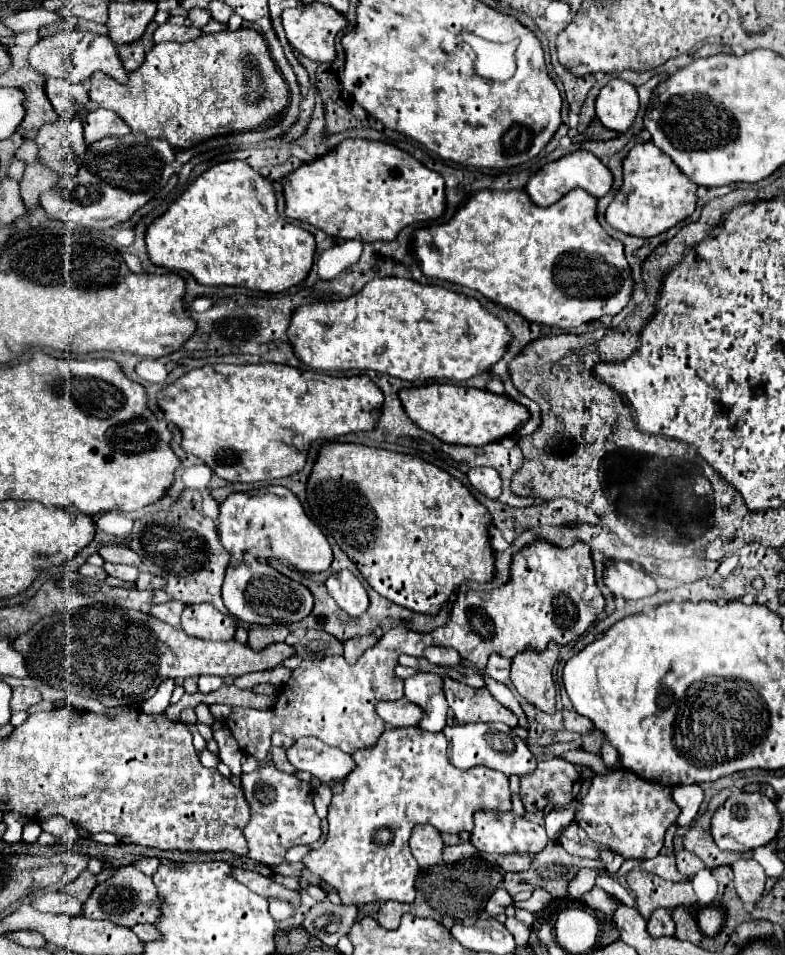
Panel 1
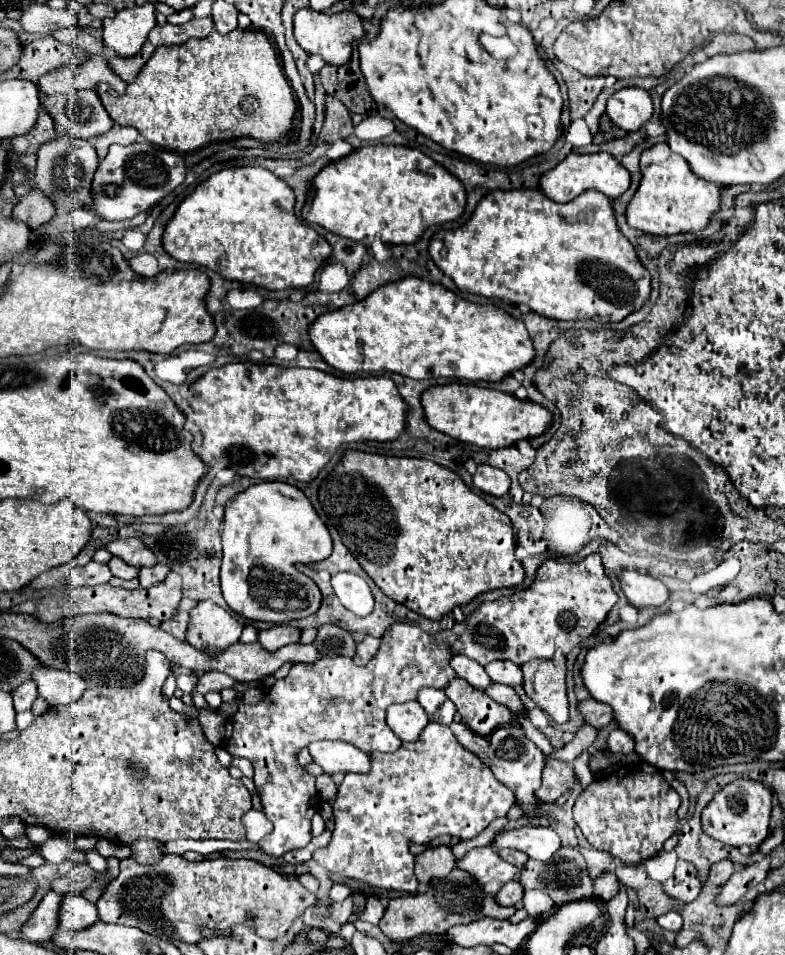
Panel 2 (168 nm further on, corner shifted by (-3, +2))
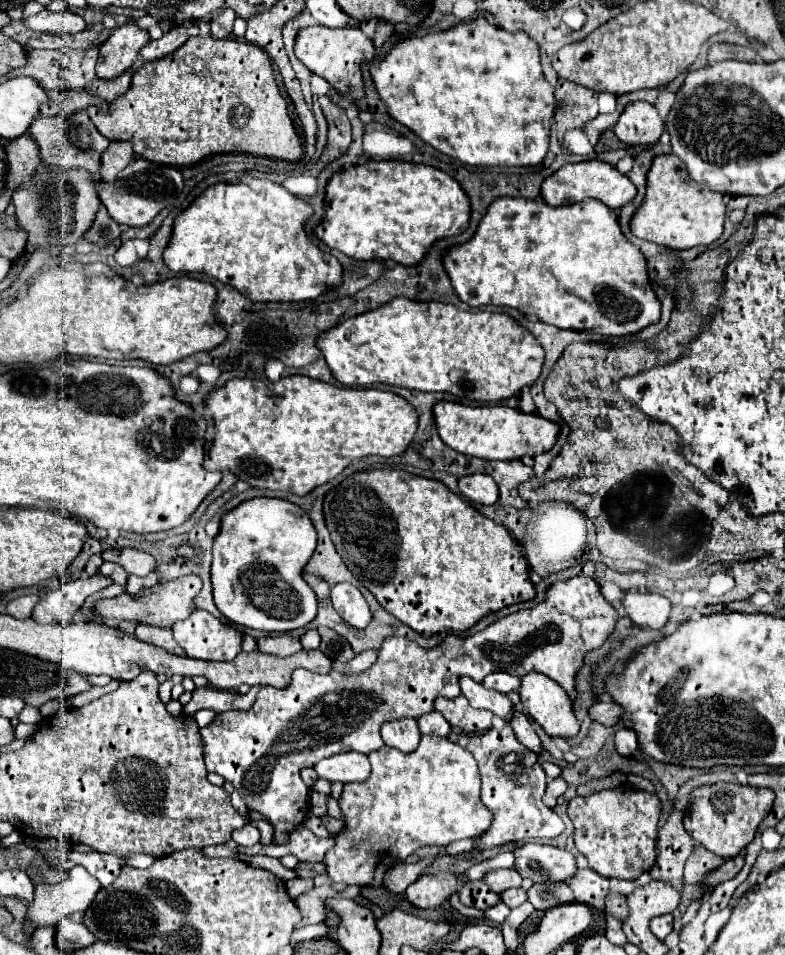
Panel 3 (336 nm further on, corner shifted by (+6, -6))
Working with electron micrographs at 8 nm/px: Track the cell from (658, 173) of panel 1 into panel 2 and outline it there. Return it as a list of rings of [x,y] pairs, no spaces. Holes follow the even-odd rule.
[[[668,144],[648,148],[640,158],[642,182],[628,204],[626,218],[636,230],[652,236],[672,236],[704,230],[712,216],[720,210],[720,186],[692,174],[688,162],[674,154]]]

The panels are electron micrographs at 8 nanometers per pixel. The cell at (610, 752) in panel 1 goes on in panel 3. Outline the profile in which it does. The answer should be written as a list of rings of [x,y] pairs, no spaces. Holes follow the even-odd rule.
[[[621,728],[615,734],[615,750],[621,756],[631,756],[637,750],[637,736],[629,728]]]

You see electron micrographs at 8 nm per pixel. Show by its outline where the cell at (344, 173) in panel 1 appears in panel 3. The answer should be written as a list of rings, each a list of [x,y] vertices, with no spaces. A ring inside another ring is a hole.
[[[367,160],[353,168],[335,172],[325,188],[323,222],[315,226],[315,236],[329,248],[335,248],[355,260],[393,260],[399,264],[415,264],[427,248],[445,236],[455,236],[469,226],[471,204],[463,188],[447,172],[425,164],[401,160]]]

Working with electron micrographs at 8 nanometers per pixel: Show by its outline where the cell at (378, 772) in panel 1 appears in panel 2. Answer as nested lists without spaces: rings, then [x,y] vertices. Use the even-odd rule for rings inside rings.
[[[430,722],[424,728],[424,732],[420,734],[420,740],[416,740],[416,742],[402,742],[402,746],[396,752],[372,752],[370,754],[370,760],[372,760],[372,770],[368,774],[346,774],[344,782],[340,784],[338,798],[334,800],[334,822],[336,822],[336,828],[332,832],[332,840],[330,840],[330,844],[326,848],[320,848],[320,850],[314,852],[314,860],[320,866],[324,866],[328,872],[332,872],[332,874],[342,874],[346,878],[354,878],[354,880],[366,882],[370,886],[376,886],[376,888],[398,890],[398,892],[416,892],[418,880],[414,876],[414,854],[410,852],[410,842],[414,842],[414,844],[428,844],[436,836],[444,836],[444,834],[456,836],[460,840],[470,840],[470,838],[478,836],[492,820],[496,820],[500,816],[506,816],[506,812],[514,804],[512,792],[508,792],[508,788],[504,788],[492,776],[492,770],[488,768],[488,764],[484,764],[484,760],[480,760],[476,754],[472,754],[470,750],[466,750],[456,740],[456,736],[452,734],[452,730],[448,726],[444,726],[444,724],[438,724],[438,722]]]

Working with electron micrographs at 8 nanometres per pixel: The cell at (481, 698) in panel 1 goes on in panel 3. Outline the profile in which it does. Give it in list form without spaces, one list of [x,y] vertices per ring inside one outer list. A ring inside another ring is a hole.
[[[437,696],[435,710],[441,712],[451,726],[461,728],[465,734],[481,734],[483,730],[491,728],[491,720],[493,720],[491,712],[471,708],[465,696],[457,696],[451,700]]]

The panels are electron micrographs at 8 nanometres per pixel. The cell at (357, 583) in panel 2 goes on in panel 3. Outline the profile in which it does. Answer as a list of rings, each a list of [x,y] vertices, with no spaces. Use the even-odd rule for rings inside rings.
[[[343,582],[331,586],[331,602],[337,614],[353,628],[365,628],[371,622],[369,606],[363,594],[353,584]]]

